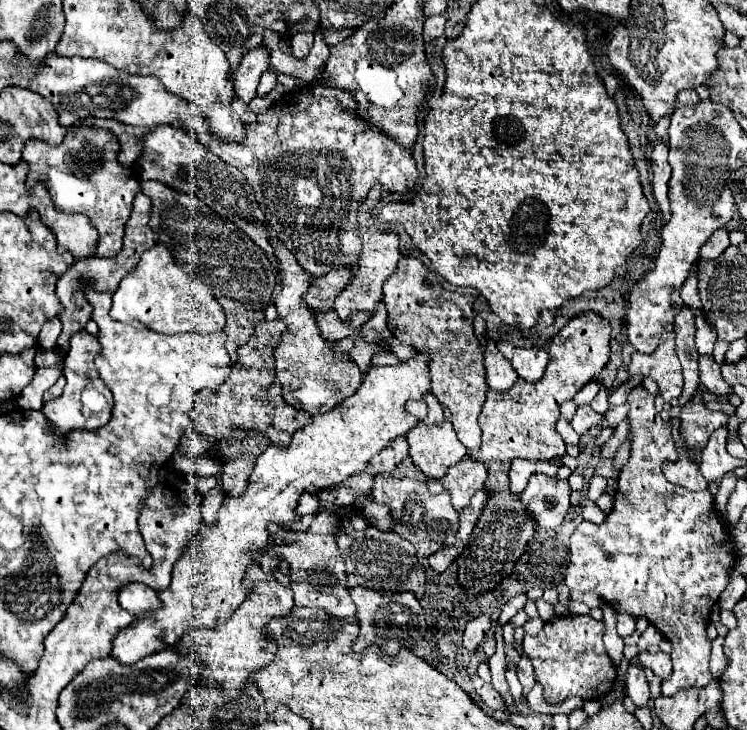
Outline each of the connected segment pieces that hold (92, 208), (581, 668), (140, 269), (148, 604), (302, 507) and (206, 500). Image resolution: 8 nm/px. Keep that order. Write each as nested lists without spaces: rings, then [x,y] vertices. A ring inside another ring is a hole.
[[[91,128],[69,130],[63,144],[59,144],[59,146],[49,146],[43,140],[29,140],[23,148],[23,160],[29,164],[27,188],[35,188],[37,184],[41,184],[51,194],[53,206],[57,210],[67,212],[67,214],[85,214],[99,232],[99,238],[95,244],[95,256],[99,256],[99,258],[111,258],[121,250],[123,228],[129,218],[133,198],[141,190],[137,172],[133,172],[133,168],[127,170],[127,168],[119,166],[117,150],[119,150],[119,144],[109,130],[91,130]]]
[[[591,616],[554,617],[547,621],[541,636],[525,636],[523,652],[531,658],[537,680],[543,684],[543,698],[549,704],[559,704],[569,696],[583,700],[603,698],[613,690],[617,670],[603,646],[605,624]]]
[[[155,244],[151,250],[147,250],[133,272],[121,280],[119,290],[113,294],[109,316],[119,322],[131,318],[163,334],[189,330],[217,332],[225,328],[223,308],[215,300],[211,288],[193,272],[175,262],[163,244]]]
[[[127,584],[119,592],[119,606],[137,620],[137,618],[143,618],[147,612],[159,610],[161,600],[157,592],[145,584]]]
[[[305,492],[303,496],[301,496],[301,502],[297,504],[297,514],[313,514],[313,512],[317,512],[317,506],[319,506],[319,498],[315,496],[315,494],[309,494],[309,492]]]
[[[215,486],[213,490],[209,490],[205,496],[203,496],[203,504],[201,504],[201,516],[203,516],[203,522],[207,526],[211,526],[215,522],[215,516],[221,508],[221,502],[223,502],[225,494],[219,486]]]

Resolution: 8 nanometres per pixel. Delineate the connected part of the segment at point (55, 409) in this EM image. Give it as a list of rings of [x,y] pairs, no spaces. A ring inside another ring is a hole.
[[[85,330],[77,332],[77,336],[71,338],[71,346],[63,366],[67,386],[57,400],[49,400],[47,404],[43,404],[43,410],[41,410],[47,418],[49,432],[53,432],[59,438],[65,438],[73,430],[99,430],[111,418],[113,396],[107,394],[109,390],[95,368],[95,358],[99,352],[101,352],[101,344],[97,342],[97,338],[93,338]]]

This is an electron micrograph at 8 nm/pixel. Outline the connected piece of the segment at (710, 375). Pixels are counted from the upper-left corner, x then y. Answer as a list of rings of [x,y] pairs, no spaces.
[[[699,356],[699,378],[711,394],[731,394],[731,386],[721,378],[719,364],[713,356]]]

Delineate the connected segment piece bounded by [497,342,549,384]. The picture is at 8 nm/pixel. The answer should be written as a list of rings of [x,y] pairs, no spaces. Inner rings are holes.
[[[497,344],[501,354],[513,364],[517,374],[527,382],[539,382],[545,374],[545,366],[549,362],[549,354],[545,348],[515,348],[509,344]]]

